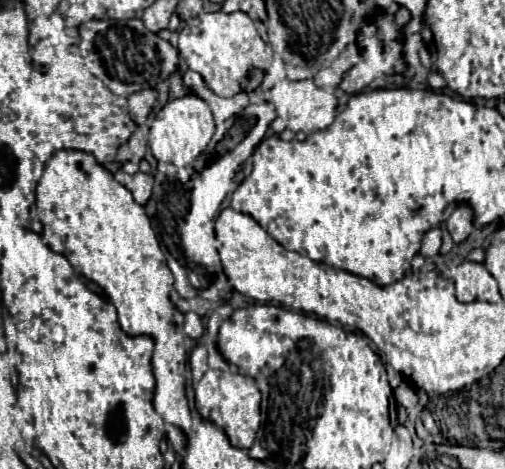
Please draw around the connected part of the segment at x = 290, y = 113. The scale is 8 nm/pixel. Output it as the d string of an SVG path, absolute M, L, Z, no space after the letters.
M288 78L286 80L280 80L272 88L264 90L262 98L274 108L276 116L290 126L292 132L320 130L320 128L330 126L334 122L334 118L336 118L338 98L336 98L334 90L318 88L312 82L312 78L306 78L306 80L288 80Z

